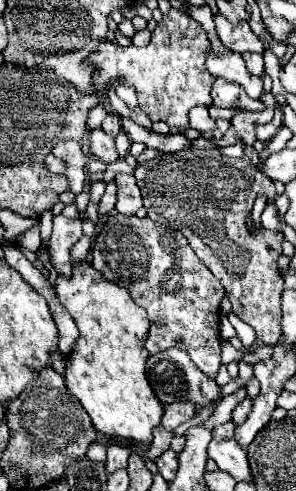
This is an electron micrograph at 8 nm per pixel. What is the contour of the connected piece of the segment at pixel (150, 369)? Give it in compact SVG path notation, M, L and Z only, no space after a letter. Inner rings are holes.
M165 349L165 351L159 351L157 355L151 355L147 359L147 365L145 365L145 373L147 373L147 379L149 379L149 385L155 393L155 397L161 401L161 403L173 403L173 401L183 401L183 399L189 399L193 401L195 405L199 407L205 407L213 401L219 401L221 399L221 389L219 385L205 377L199 367L191 361L191 357L187 353L183 353L181 349Z

